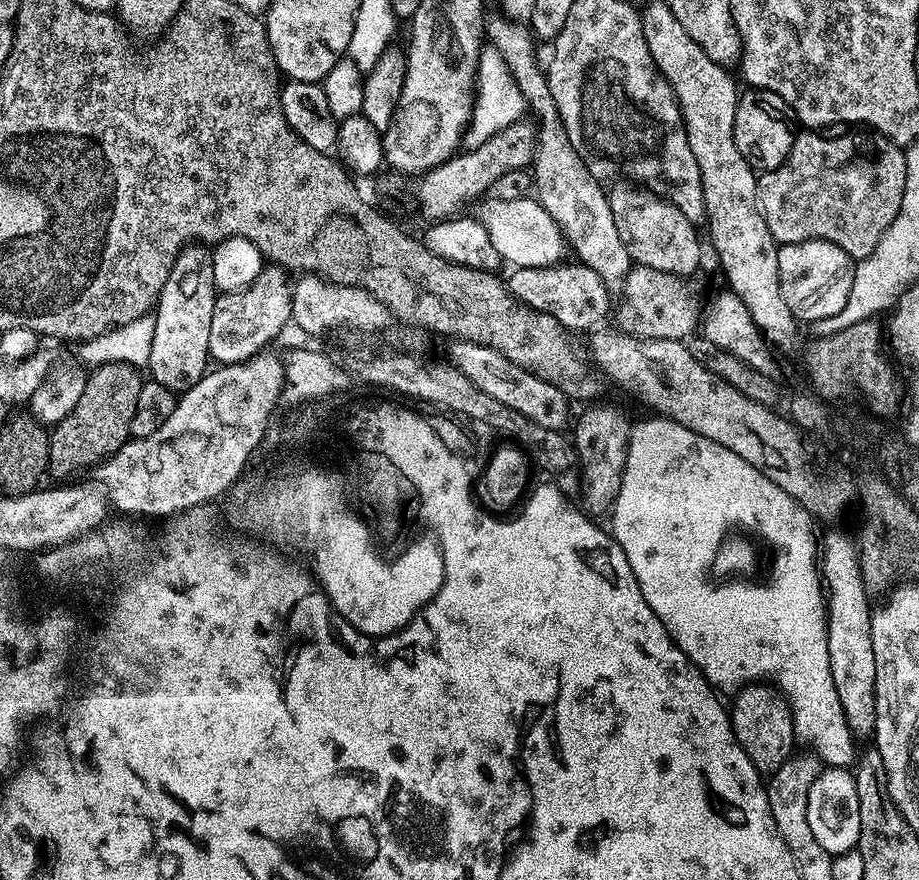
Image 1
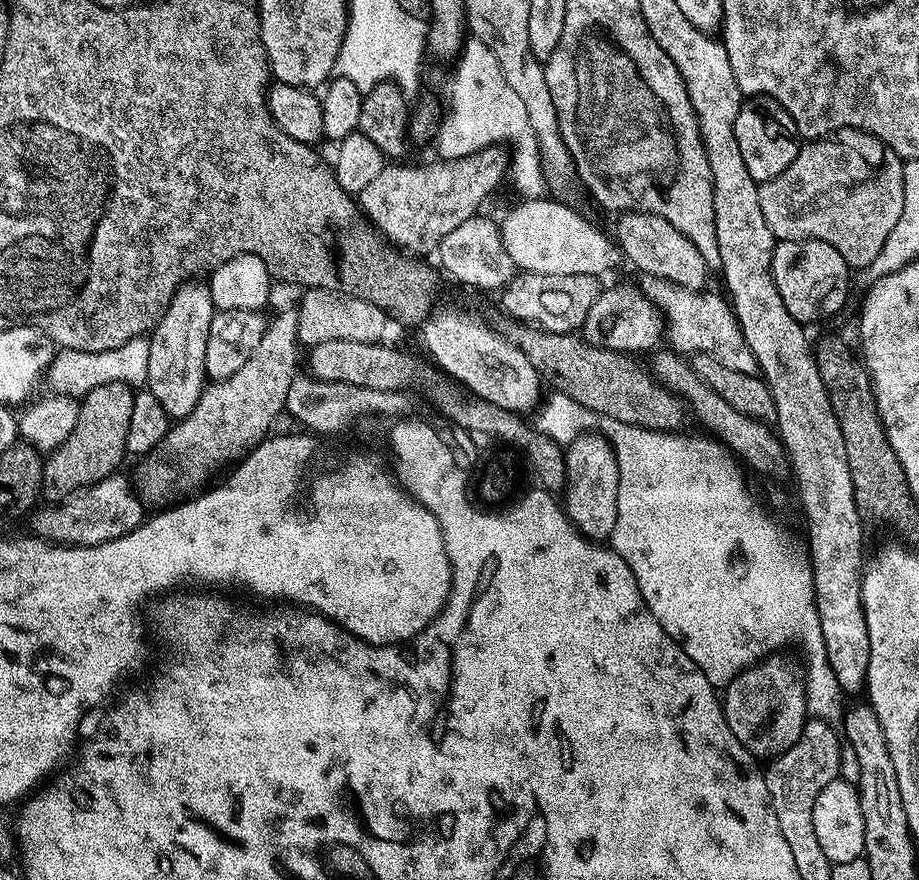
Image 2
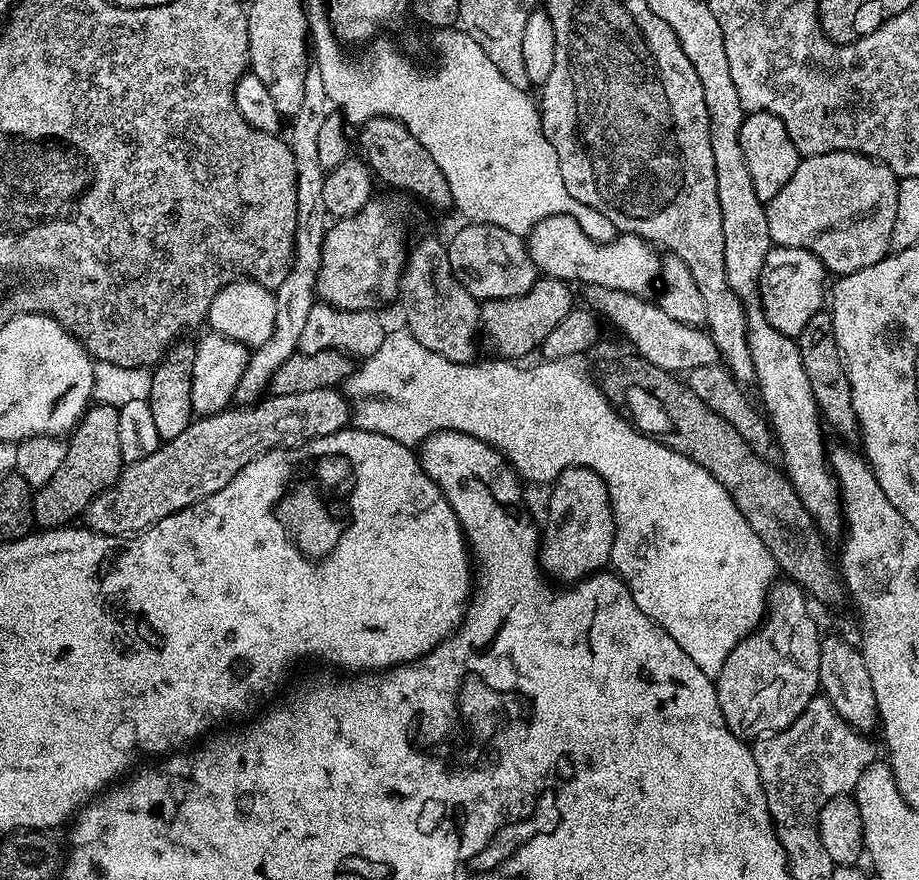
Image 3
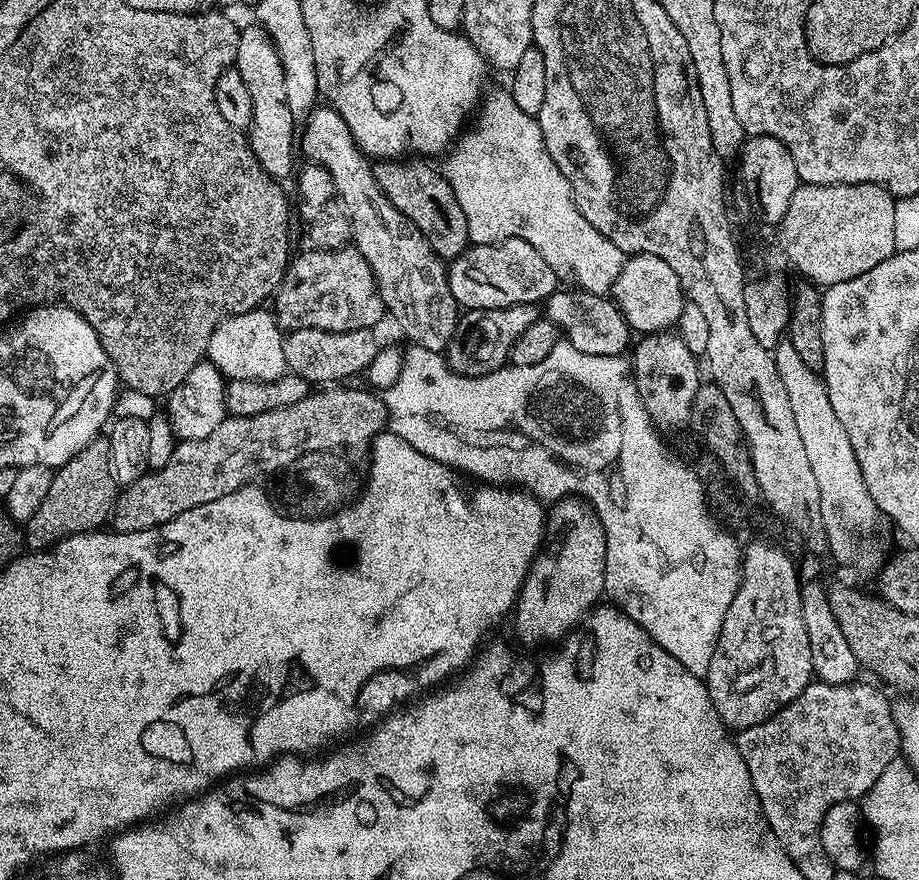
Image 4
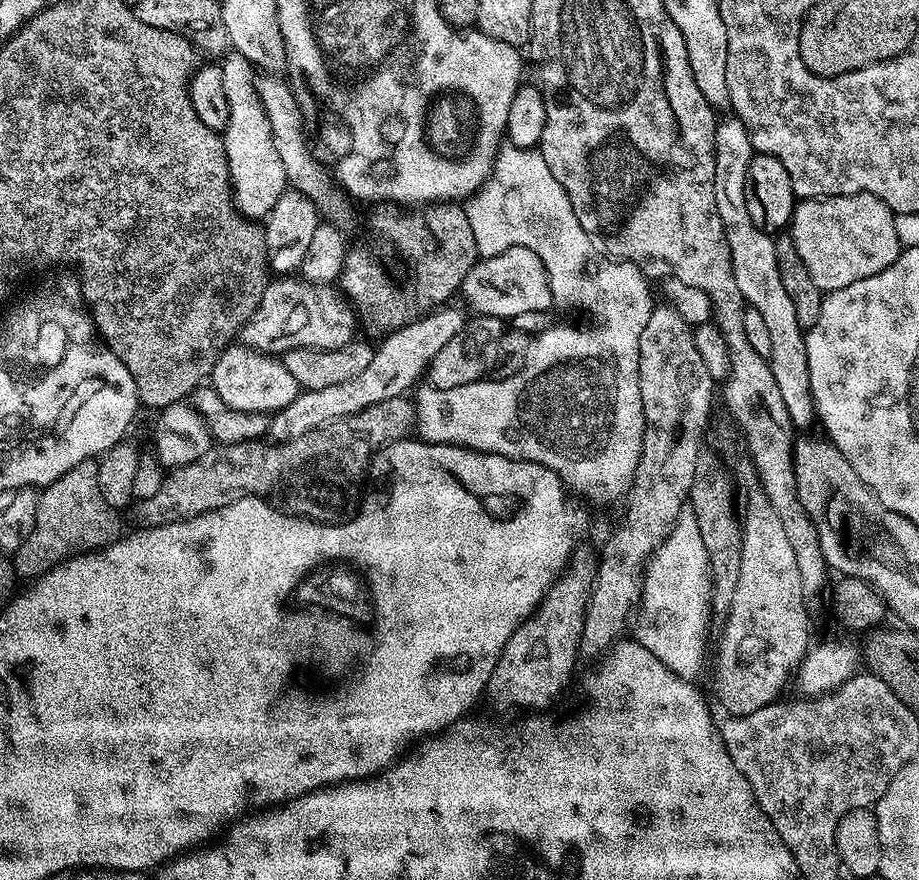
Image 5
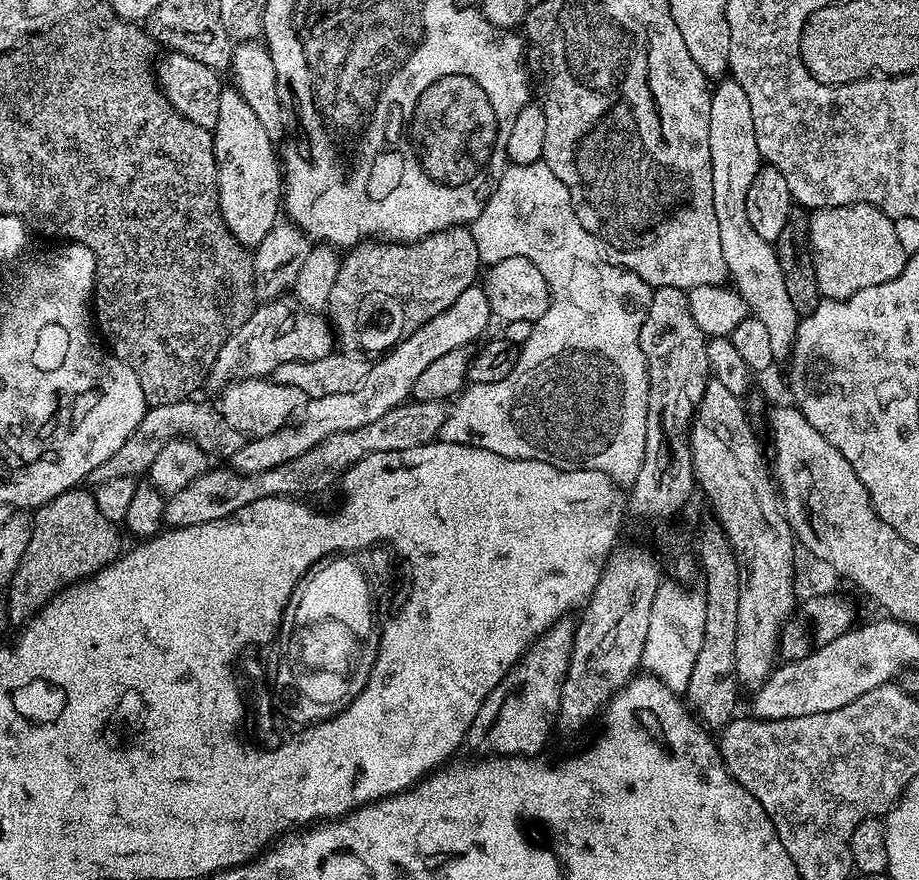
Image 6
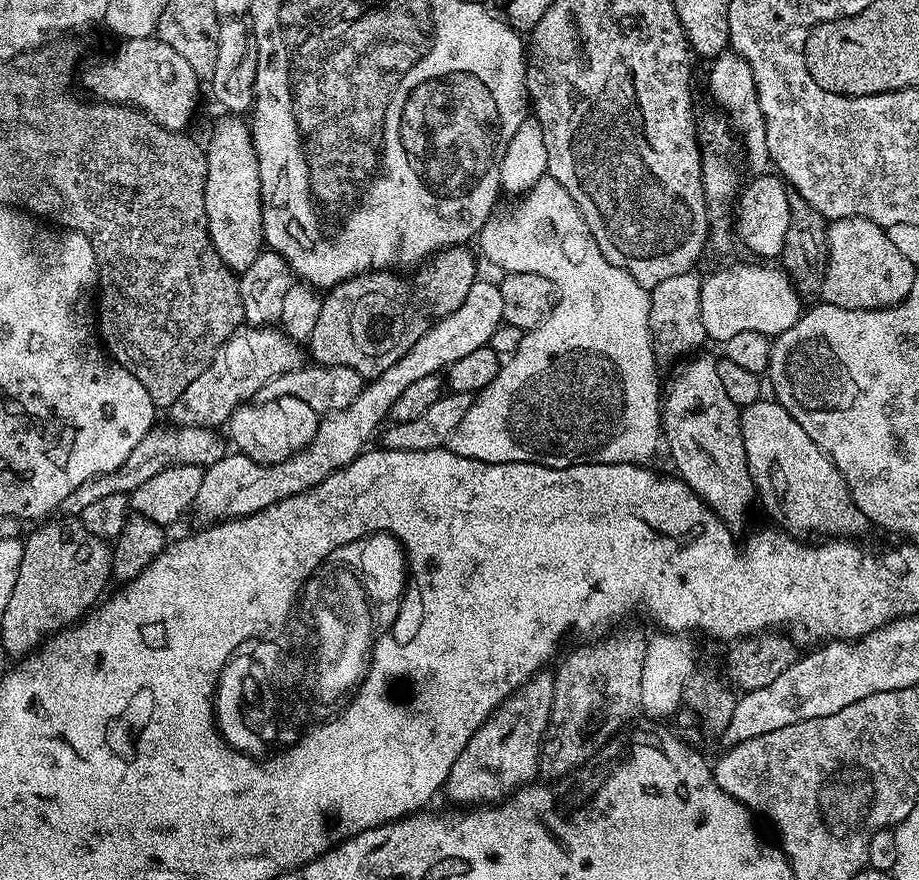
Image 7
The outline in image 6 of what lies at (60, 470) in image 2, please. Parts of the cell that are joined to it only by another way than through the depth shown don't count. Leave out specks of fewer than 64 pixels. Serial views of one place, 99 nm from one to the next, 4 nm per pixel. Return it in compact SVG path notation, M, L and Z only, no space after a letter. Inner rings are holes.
M77 486L58 494L35 509L31 517L32 533L26 554L22 554L18 570L14 570L6 585L8 619L16 626L27 624L64 588L77 580L87 580L122 555L121 529L110 518L102 518L96 497L87 487Z

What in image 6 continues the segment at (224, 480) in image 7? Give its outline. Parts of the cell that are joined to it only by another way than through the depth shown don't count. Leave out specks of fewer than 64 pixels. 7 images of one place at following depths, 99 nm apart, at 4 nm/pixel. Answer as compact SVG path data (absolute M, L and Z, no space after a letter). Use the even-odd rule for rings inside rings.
M480 286L468 288L466 294L462 294L462 298L454 302L454 306L430 318L426 326L414 330L414 334L410 334L383 353L377 359L380 361L377 364L375 361L369 367L366 382L362 382L358 390L350 394L326 394L317 400L309 399L303 413L304 424L293 423L291 426L279 428L269 436L249 439L242 446L242 450L238 450L230 457L231 467L241 474L269 472L272 468L291 465L301 454L318 447L324 439L333 436L335 432L353 432L362 426L370 426L370 422L382 418L386 410L394 410L394 406L405 403L411 397L418 374L422 374L422 370L426 370L430 362L442 358L442 354L450 354L450 350L471 345L471 340L479 341L481 339L479 336L487 330L488 323L493 320L494 315L490 302L487 301L485 289Z

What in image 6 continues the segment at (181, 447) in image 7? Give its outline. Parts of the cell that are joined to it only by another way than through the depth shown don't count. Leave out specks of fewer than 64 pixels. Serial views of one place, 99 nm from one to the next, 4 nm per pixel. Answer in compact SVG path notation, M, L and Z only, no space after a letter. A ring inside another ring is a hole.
M196 398L179 400L173 404L154 404L145 411L142 422L138 422L134 434L130 434L130 438L122 442L122 447L114 450L114 454L110 454L110 458L106 458L102 466L94 466L94 470L90 470L87 483L95 486L114 482L114 478L143 477L151 468L154 458L158 458L158 450L162 450L166 442L177 438L193 440L210 458L230 458L238 450L242 450L246 443L244 433L234 430L213 405L211 408L208 404L199 404Z

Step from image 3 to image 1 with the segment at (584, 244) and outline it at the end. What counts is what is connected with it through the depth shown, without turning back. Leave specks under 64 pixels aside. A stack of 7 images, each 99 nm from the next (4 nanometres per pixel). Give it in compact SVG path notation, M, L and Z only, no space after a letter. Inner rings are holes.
M491 196L479 201L481 204L478 219L489 234L490 242L494 244L501 261L509 260L512 268L529 268L558 264L565 259L565 236L554 218L550 218L550 214L541 206L539 199L499 200L498 197Z

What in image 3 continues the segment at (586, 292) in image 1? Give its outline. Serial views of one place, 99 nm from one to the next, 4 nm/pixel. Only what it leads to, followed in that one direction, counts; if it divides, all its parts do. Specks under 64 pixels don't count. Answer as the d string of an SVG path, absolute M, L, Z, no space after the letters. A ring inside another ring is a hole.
M551 278L537 279L536 284L528 293L518 297L510 297L506 300L486 300L480 304L480 322L483 331L488 331L488 336L504 348L508 344L508 336L512 340L521 340L524 344L538 346L562 322L564 318L574 311L572 304L572 292L563 280Z

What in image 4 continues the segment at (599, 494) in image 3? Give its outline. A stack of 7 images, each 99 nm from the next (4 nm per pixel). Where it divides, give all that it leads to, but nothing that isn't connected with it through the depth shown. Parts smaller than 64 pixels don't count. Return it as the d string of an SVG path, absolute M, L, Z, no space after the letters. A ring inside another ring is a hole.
M565 495L547 509L544 547L528 568L528 577L516 598L517 638L528 648L563 641L601 603L605 574L606 534L598 514L587 500Z

